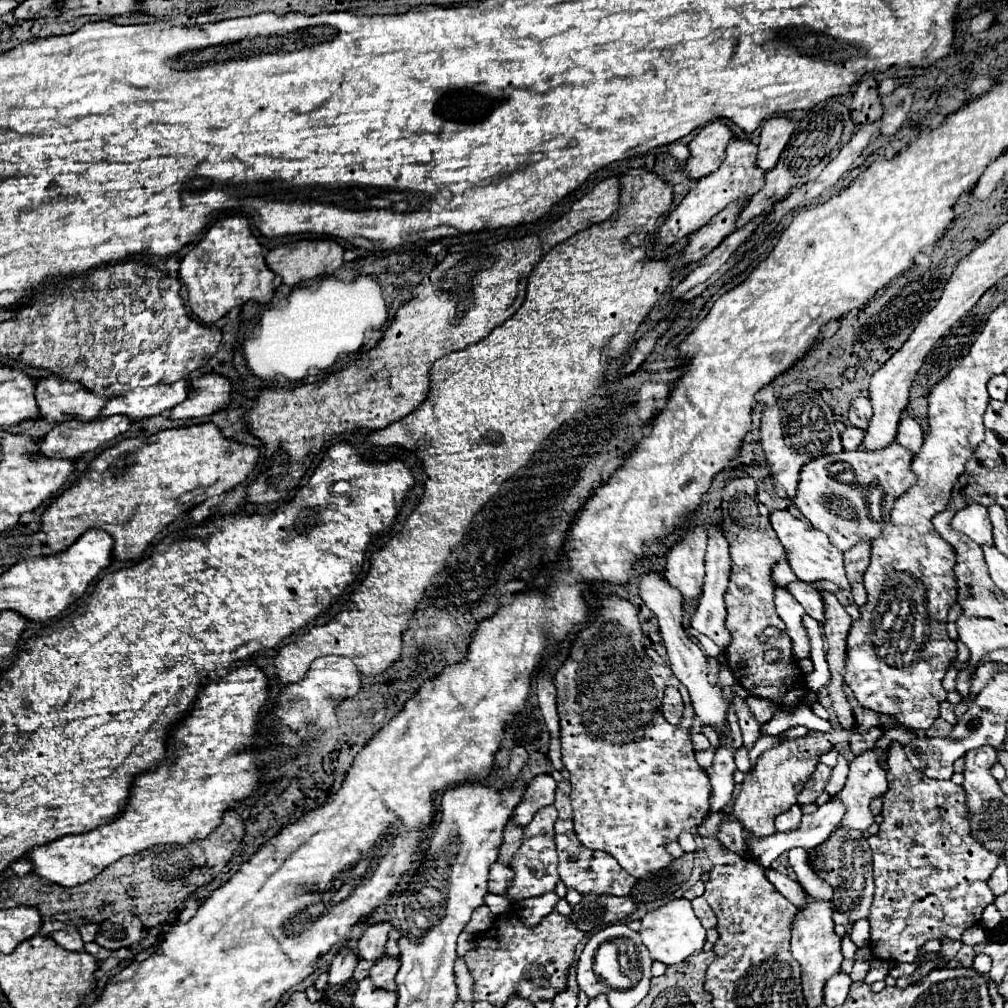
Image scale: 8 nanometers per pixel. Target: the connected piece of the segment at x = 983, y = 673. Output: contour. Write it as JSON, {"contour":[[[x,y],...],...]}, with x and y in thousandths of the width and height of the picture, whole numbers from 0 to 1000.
{"contour":[[[990,656],[986,658],[978,658],[978,660],[972,660],[966,674],[964,674],[964,691],[970,689],[970,686],[974,686],[974,682],[978,682],[982,670],[986,670],[986,662],[990,660]]]}

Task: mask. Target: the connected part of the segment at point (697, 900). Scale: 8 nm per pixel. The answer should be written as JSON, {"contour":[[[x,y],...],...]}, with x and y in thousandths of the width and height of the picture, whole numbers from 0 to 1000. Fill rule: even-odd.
{"contour":[[[688,890],[688,892],[687,892],[687,900],[688,900],[690,910],[694,912],[694,916],[696,916],[700,922],[710,920],[710,908],[708,908],[708,904],[704,902],[704,898],[700,896],[698,890]]]}

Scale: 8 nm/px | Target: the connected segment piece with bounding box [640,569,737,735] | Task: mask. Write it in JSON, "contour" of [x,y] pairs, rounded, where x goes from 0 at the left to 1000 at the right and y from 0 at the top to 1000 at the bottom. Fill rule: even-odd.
{"contour":[[[647,564],[645,568],[637,570],[635,574],[635,592],[637,596],[647,604],[647,608],[653,612],[653,620],[655,620],[655,628],[657,628],[657,636],[659,636],[659,642],[663,646],[663,656],[665,656],[665,664],[669,666],[669,670],[681,680],[683,688],[685,688],[685,693],[687,693],[687,699],[688,699],[688,705],[690,705],[690,711],[696,715],[696,719],[700,721],[706,721],[713,725],[715,729],[720,729],[720,709],[722,709],[722,695],[720,691],[716,689],[716,682],[725,681],[731,677],[726,666],[722,661],[719,661],[713,668],[712,677],[709,680],[704,680],[702,674],[700,674],[700,664],[702,664],[702,656],[700,656],[700,650],[698,646],[681,630],[679,626],[679,620],[677,620],[677,590],[663,580],[661,574],[653,572],[653,568]]]}

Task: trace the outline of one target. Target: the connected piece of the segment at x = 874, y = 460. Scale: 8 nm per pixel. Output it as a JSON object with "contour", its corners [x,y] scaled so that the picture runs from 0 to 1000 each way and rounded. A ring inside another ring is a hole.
{"contour":[[[891,439],[879,443],[879,447],[847,447],[819,451],[798,461],[792,479],[792,491],[788,501],[794,509],[815,529],[821,531],[823,539],[833,547],[841,547],[851,539],[871,535],[883,505],[889,495],[905,483],[909,477],[905,465],[905,451]]]}

